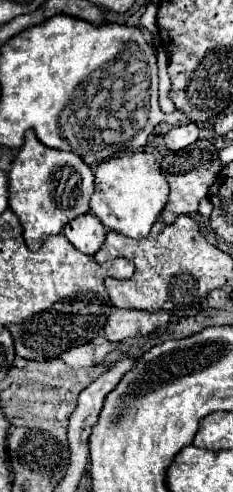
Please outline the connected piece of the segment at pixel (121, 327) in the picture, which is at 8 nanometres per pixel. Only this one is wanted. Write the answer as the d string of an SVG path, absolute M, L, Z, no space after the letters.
M116 310L108 316L104 326L104 338L108 342L120 342L134 336L146 336L152 330L168 324L168 312L144 312L144 310Z

